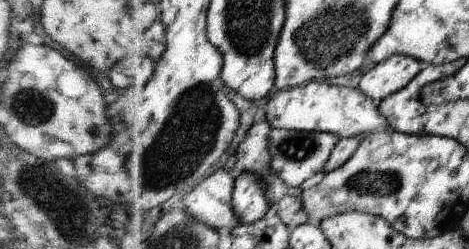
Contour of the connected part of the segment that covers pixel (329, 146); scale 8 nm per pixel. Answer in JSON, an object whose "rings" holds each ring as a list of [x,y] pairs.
{"rings":[[[285,128],[272,129],[272,170],[288,185],[302,187],[316,173],[325,172],[332,153],[339,146],[341,138],[328,132],[308,132]]]}

